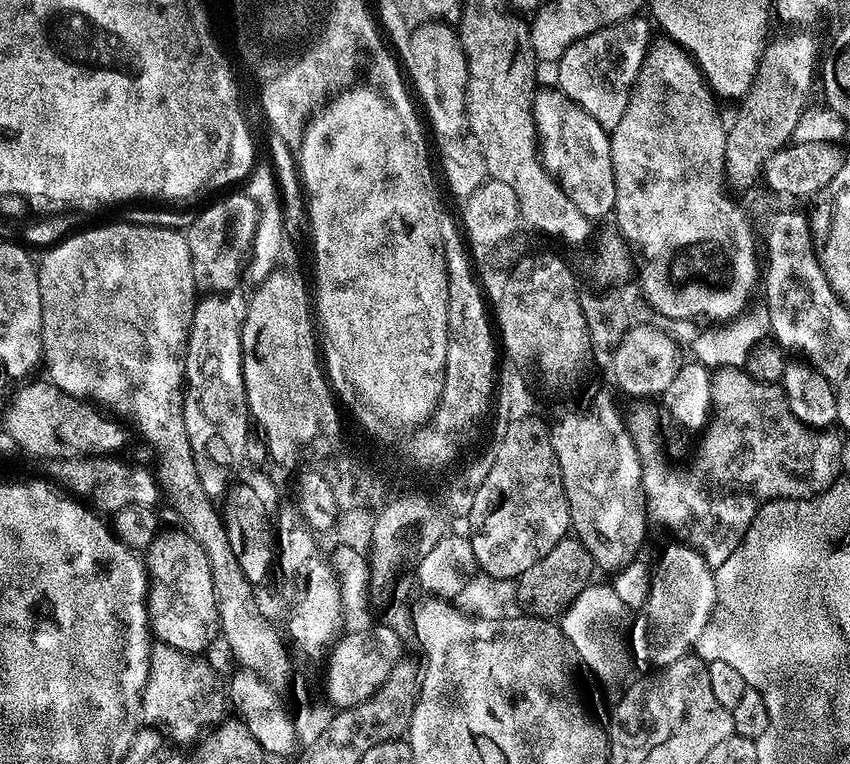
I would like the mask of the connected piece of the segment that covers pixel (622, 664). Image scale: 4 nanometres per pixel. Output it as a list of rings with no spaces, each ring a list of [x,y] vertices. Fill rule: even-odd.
[[[593,582],[588,585],[587,592],[574,598],[572,605],[558,620],[558,627],[572,645],[577,661],[583,667],[585,664],[608,688],[625,683],[624,675],[628,672],[628,644],[624,641],[624,635],[628,632],[628,616],[630,609],[618,598],[618,594],[614,594],[611,583]],[[595,644],[600,644],[600,648],[592,652]]]

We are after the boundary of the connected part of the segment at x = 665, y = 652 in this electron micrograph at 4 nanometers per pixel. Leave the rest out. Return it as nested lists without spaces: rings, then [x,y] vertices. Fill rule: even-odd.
[[[672,542],[650,572],[648,624],[652,627],[652,656],[663,666],[671,666],[693,651],[700,636],[702,617],[716,604],[716,577],[713,569],[683,542]]]

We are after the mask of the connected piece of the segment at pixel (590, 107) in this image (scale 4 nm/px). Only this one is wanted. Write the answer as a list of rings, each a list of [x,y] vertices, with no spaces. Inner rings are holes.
[[[637,14],[630,20],[594,30],[594,34],[586,34],[586,38],[578,38],[578,42],[571,44],[554,64],[555,83],[560,91],[566,93],[578,106],[582,106],[582,110],[586,110],[586,114],[590,114],[598,126],[609,130],[615,129],[622,122],[640,68],[654,40],[653,25],[648,25],[642,17]]]

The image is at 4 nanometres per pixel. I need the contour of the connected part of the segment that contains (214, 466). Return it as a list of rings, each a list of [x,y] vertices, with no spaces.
[[[208,294],[203,298],[197,299],[196,309],[192,315],[192,329],[188,335],[188,353],[184,359],[184,378],[186,387],[184,389],[184,421],[186,422],[186,434],[190,438],[190,450],[194,454],[194,462],[198,470],[198,478],[202,482],[202,490],[206,490],[206,494],[211,498],[223,497],[229,491],[228,472],[224,468],[236,468],[240,463],[245,463],[250,438],[248,438],[248,420],[250,424],[250,413],[248,410],[248,391],[243,380],[243,344],[240,341],[241,336],[241,317],[232,309],[232,304],[228,301],[229,297],[224,294]]]

